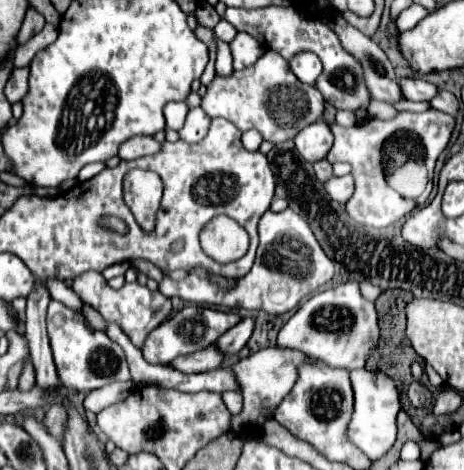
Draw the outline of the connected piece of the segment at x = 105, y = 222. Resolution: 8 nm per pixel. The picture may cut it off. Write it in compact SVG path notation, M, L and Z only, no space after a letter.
M104 217L101 222L103 226L119 234L125 234L128 230L126 224L117 217Z

